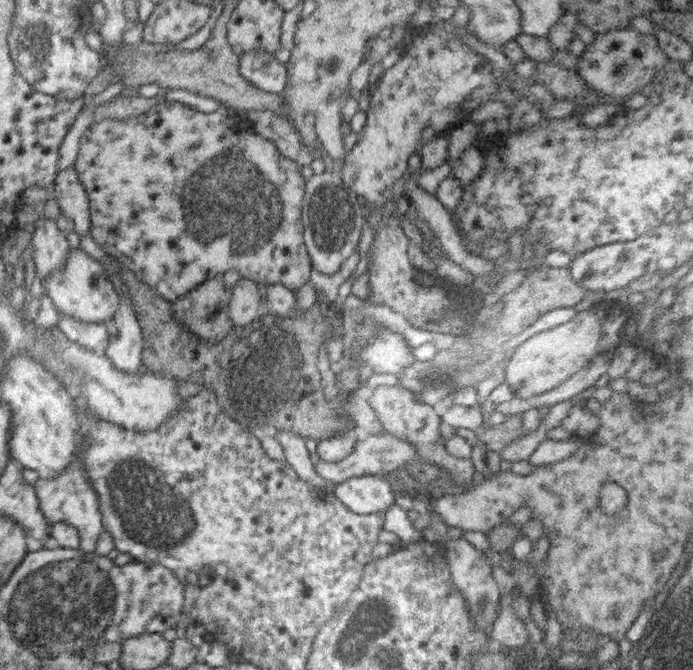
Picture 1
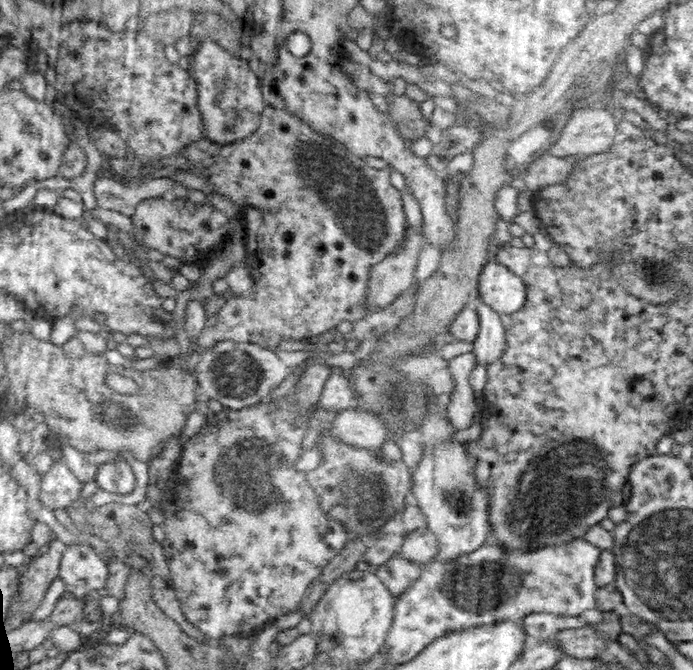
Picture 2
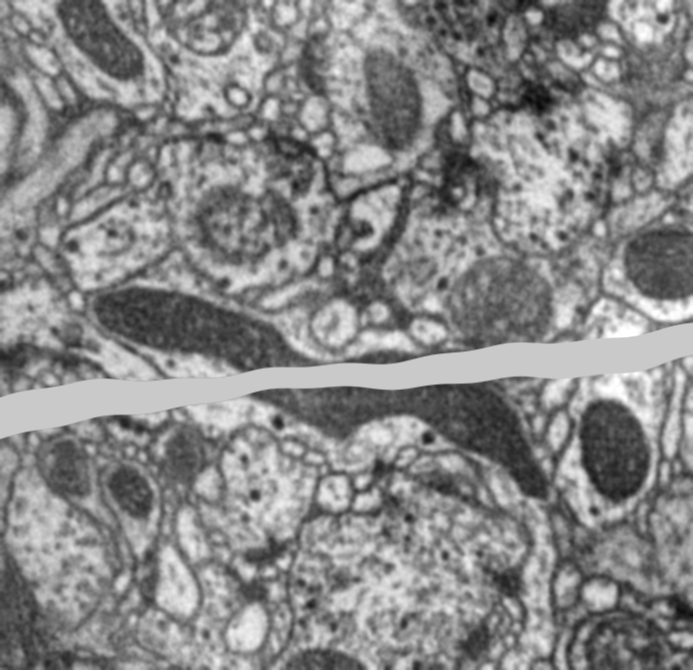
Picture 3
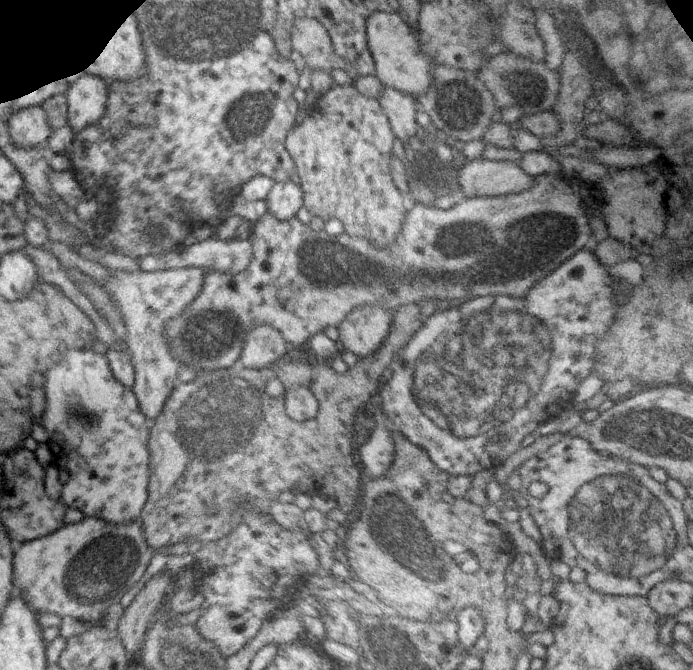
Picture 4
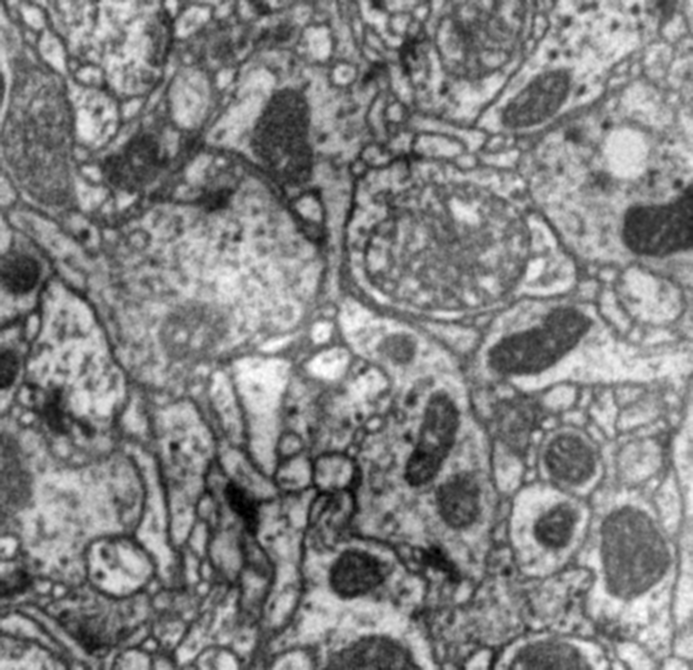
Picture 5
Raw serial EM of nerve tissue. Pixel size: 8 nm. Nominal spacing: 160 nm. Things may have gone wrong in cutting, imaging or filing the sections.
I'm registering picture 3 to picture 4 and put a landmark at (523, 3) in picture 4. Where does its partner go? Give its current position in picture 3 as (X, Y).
(16, 536)

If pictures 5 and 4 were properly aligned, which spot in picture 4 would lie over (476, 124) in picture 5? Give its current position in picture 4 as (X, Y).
(569, 448)

